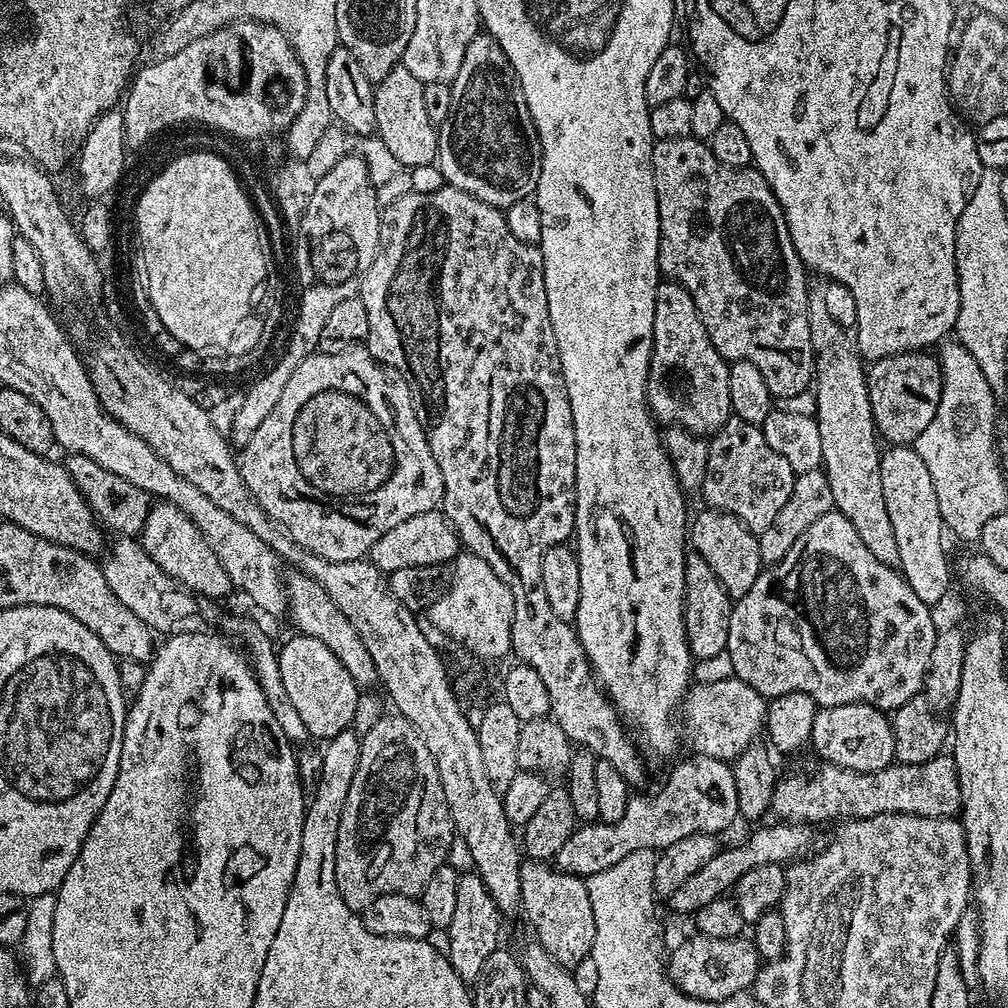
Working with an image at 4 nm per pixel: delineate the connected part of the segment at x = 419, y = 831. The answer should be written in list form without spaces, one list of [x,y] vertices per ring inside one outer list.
[[[384,714],[374,726],[360,738],[360,753],[358,754],[358,770],[354,770],[354,782],[350,782],[350,794],[346,794],[346,806],[342,806],[342,818],[338,822],[338,840],[336,842],[336,885],[340,891],[341,898],[350,906],[352,911],[363,913],[374,898],[382,898],[386,894],[402,894],[403,896],[419,897],[420,892],[430,882],[430,874],[438,870],[448,859],[448,851],[452,848],[452,836],[454,840],[454,829],[452,827],[452,815],[446,802],[446,794],[442,790],[442,782],[438,778],[438,766],[435,758],[430,754],[426,742],[422,742],[422,734],[406,717],[399,714]]]

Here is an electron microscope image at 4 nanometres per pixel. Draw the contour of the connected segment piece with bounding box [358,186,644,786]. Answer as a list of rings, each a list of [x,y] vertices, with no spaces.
[[[445,186],[430,194],[407,192],[405,196],[398,198],[398,202],[383,205],[380,214],[380,245],[376,247],[374,262],[370,262],[370,270],[366,270],[364,279],[360,282],[358,295],[362,302],[366,302],[366,315],[370,317],[370,334],[366,345],[369,354],[385,368],[393,368],[395,372],[402,374],[412,391],[418,422],[438,462],[438,470],[442,470],[442,511],[445,518],[460,537],[461,545],[467,551],[478,554],[478,558],[486,558],[486,562],[490,562],[490,570],[494,570],[494,574],[498,574],[498,578],[502,578],[502,582],[510,586],[510,594],[514,594],[511,655],[541,676],[546,691],[550,693],[551,719],[556,720],[562,730],[566,730],[573,745],[580,747],[581,744],[584,747],[581,749],[610,762],[610,766],[614,766],[614,770],[618,770],[618,774],[626,778],[629,786],[642,783],[644,760],[632,741],[633,733],[629,725],[600,687],[575,627],[569,621],[558,618],[558,614],[554,614],[550,601],[546,599],[546,590],[542,590],[542,554],[546,554],[546,550],[551,547],[571,541],[576,531],[576,439],[574,418],[570,414],[570,398],[566,394],[566,382],[558,354],[558,338],[554,338],[554,326],[550,326],[550,306],[546,302],[546,278],[539,247],[522,242],[522,238],[516,238],[508,225],[507,215],[501,209],[490,206],[462,190]]]

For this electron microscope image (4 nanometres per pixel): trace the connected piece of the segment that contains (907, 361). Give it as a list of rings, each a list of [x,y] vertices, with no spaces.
[[[924,350],[899,352],[871,361],[867,369],[870,410],[881,441],[892,446],[912,446],[930,425],[942,398],[943,374],[939,359]]]

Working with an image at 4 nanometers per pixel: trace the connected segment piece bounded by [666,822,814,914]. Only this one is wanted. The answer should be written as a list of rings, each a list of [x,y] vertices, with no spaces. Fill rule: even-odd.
[[[772,822],[769,828],[760,828],[741,848],[728,848],[717,850],[710,862],[703,864],[701,868],[689,871],[684,881],[673,887],[672,895],[667,897],[669,904],[676,912],[688,912],[694,914],[706,902],[714,902],[725,895],[724,892],[735,887],[738,878],[758,866],[778,864],[781,866],[791,865],[793,862],[807,857],[813,851],[812,832],[813,825],[794,824],[791,822]]]

